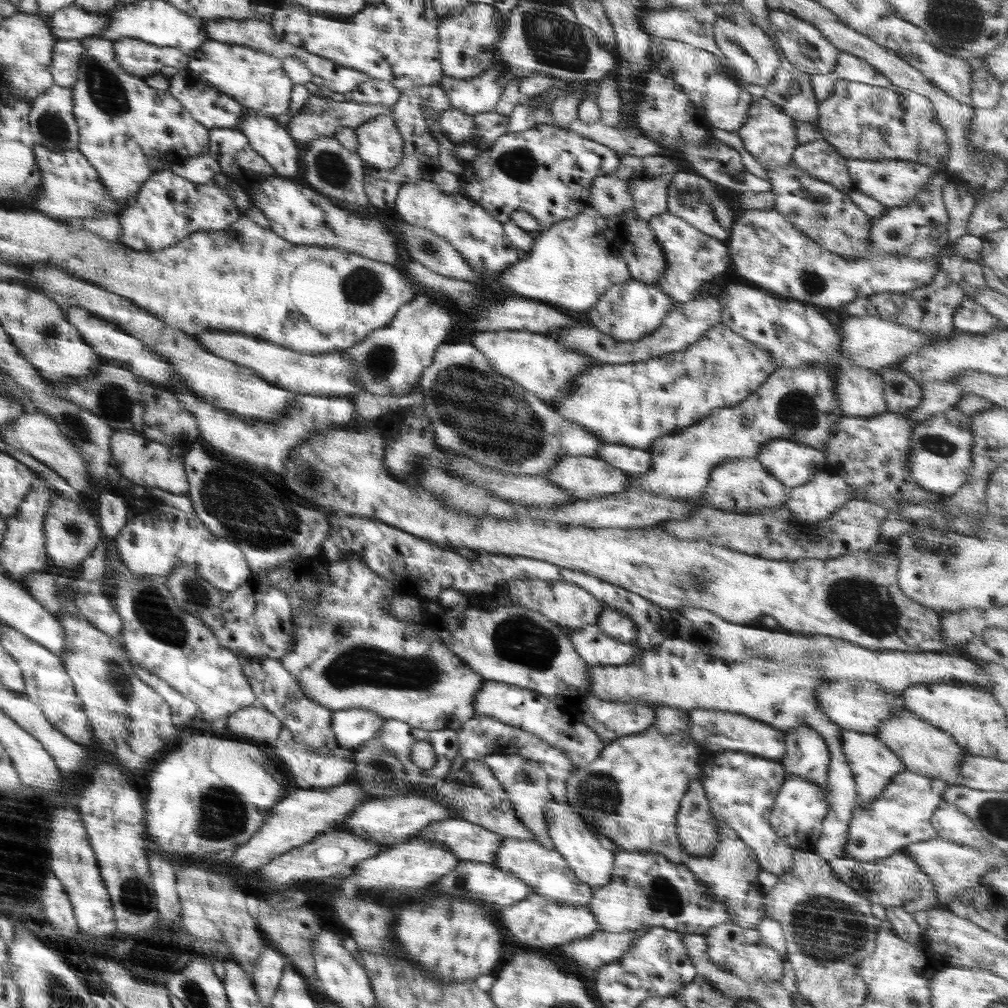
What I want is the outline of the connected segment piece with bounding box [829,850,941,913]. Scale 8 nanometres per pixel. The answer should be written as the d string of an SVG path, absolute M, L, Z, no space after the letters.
M904 850L872 863L859 863L844 856L830 861L829 865L842 882L850 885L852 890L860 893L862 897L867 897L871 904L884 905L884 908L896 906L909 913L941 906L936 897L934 881L930 879L930 875L924 873L924 869L915 862L909 852L904 852Z

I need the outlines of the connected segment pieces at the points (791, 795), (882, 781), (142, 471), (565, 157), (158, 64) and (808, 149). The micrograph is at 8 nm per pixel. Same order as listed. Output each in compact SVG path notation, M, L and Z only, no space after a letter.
M786 777L775 798L775 805L769 818L776 835L791 847L813 848L822 832L824 817L829 811L827 796L816 782L811 782L808 778Z
M843 730L842 751L854 774L857 800L862 806L870 806L885 792L894 776L906 769L902 760L876 735Z
M115 431L110 436L110 451L116 468L141 487L156 487L172 494L187 494L188 479L184 466L185 450L165 445L134 431Z
M536 124L524 132L507 132L490 148L473 158L460 175L466 196L482 206L501 223L510 221L512 212L524 210L538 220L540 232L564 219L572 219L588 206L590 185L598 176L606 176L619 167L619 154L604 144L582 138L576 132L551 125Z
M128 37L120 38L113 44L122 68L143 79L157 74L165 66L179 71L189 66L189 55L176 47L159 47Z
M812 140L808 144L799 144L794 148L793 164L830 183L848 194L853 189L848 169L847 157L843 157L827 140Z

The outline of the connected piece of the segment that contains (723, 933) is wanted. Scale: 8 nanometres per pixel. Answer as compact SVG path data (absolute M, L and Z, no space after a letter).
M736 923L718 924L710 928L704 937L708 937L706 953L717 970L730 971L748 983L762 981L772 983L783 977L783 961L770 945L764 943L760 931L756 928L742 928Z

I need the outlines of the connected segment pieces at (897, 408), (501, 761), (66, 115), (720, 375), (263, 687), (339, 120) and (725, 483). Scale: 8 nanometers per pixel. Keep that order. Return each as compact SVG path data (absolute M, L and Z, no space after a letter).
M880 371L885 385L886 407L890 413L908 414L922 402L921 386L902 371Z
M491 753L482 761L490 767L494 777L502 784L512 801L512 807L514 807L518 819L534 833L534 841L549 850L554 850L554 844L548 834L548 824L544 820L544 807L548 801L552 801L554 798L549 792L549 779L543 766L515 753Z
M58 84L33 100L29 123L37 145L56 152L78 147L80 128L77 126L73 106L73 90Z
M720 322L708 329L687 350L668 352L650 360L626 364L598 364L579 375L570 394L554 402L556 413L590 429L604 442L648 449L654 440L675 434L685 426L704 420L710 412L730 408L748 398L779 367L770 351L751 343Z
M245 655L238 661L242 667L242 674L246 675L246 679L254 691L258 704L266 707L276 718L280 718L282 724L294 734L296 742L304 742L307 746L317 750L326 748L333 735L331 710L316 703L310 697L306 697L298 680L294 679L294 675L284 667L280 659L252 658L250 655Z
M313 80L308 82L305 87L311 92L309 102L304 104L297 115L291 117L291 119L284 125L284 129L290 133L290 137L302 147L308 146L310 141L318 139L320 135L332 135L335 136L336 129L338 127L352 127L356 128L365 122L368 122L370 118L376 118L376 116L391 116L393 106L382 104L366 104L350 101L334 101L330 94L324 96L320 88L320 82Z
M756 458L726 460L710 472L710 482L703 490L703 496L712 507L729 513L750 514L765 508L784 507L789 500L791 487L782 484L766 471Z

